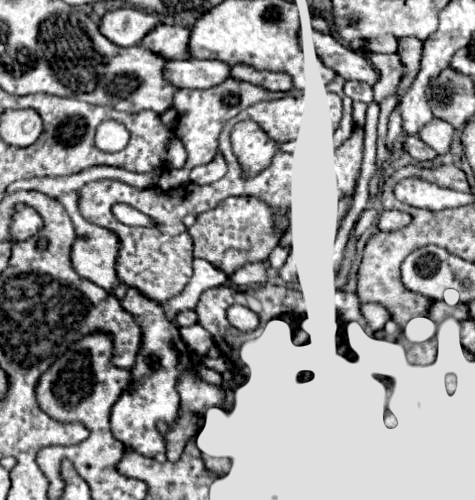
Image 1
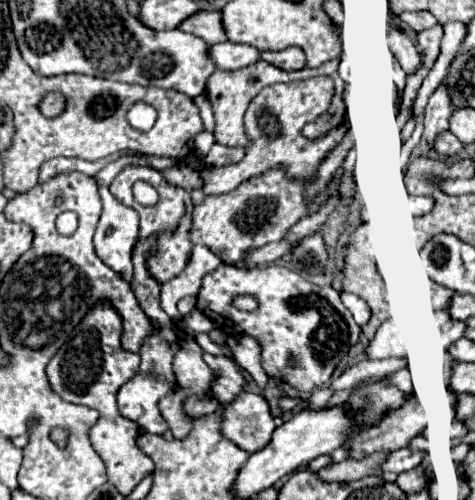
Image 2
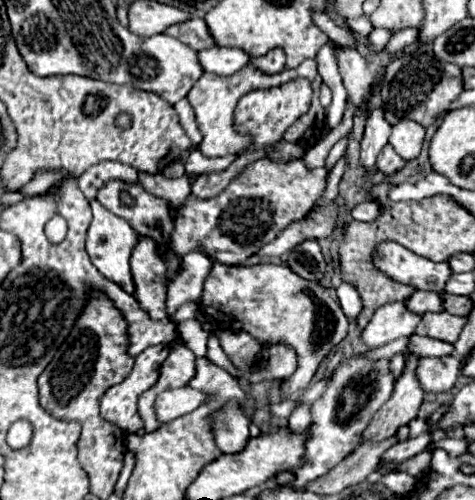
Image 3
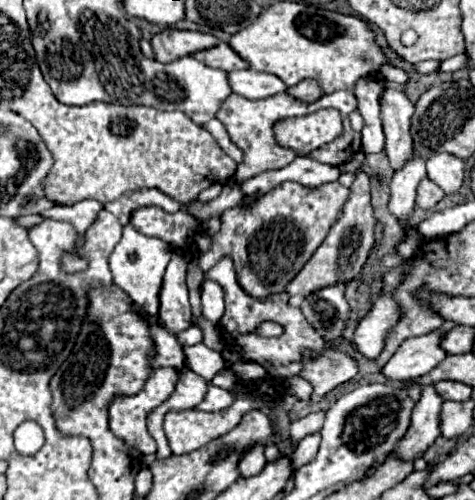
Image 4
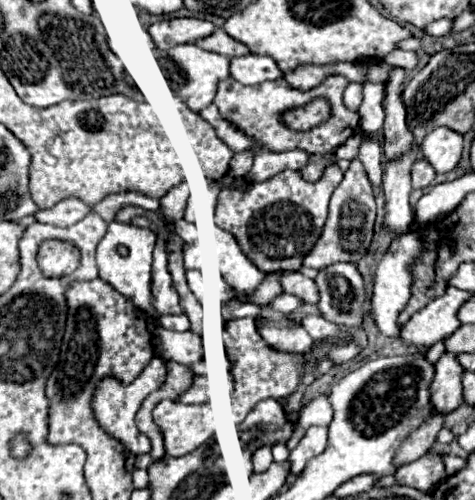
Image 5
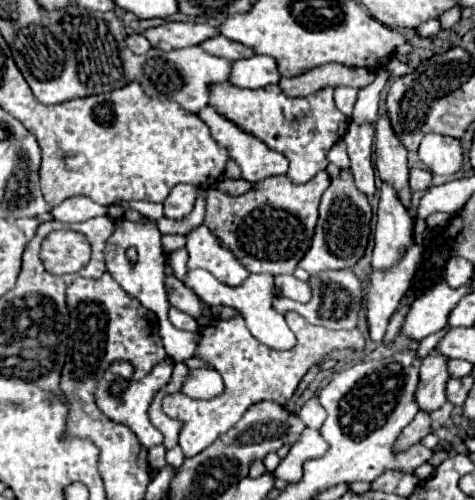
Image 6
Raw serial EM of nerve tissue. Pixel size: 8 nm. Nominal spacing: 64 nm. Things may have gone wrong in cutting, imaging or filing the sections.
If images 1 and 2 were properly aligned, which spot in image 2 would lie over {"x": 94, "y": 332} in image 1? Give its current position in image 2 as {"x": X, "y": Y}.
{"x": 99, "y": 318}

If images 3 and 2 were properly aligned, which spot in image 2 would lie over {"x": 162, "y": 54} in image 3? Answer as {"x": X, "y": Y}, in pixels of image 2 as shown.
{"x": 183, "y": 47}

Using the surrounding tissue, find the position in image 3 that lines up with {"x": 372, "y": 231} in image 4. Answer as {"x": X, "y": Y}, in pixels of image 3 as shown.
{"x": 344, "y": 203}

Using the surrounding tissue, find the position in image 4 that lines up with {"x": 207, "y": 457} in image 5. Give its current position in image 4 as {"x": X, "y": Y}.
{"x": 214, "y": 459}

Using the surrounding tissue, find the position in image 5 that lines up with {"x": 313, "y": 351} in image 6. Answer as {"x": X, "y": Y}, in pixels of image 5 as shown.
{"x": 323, "y": 348}

